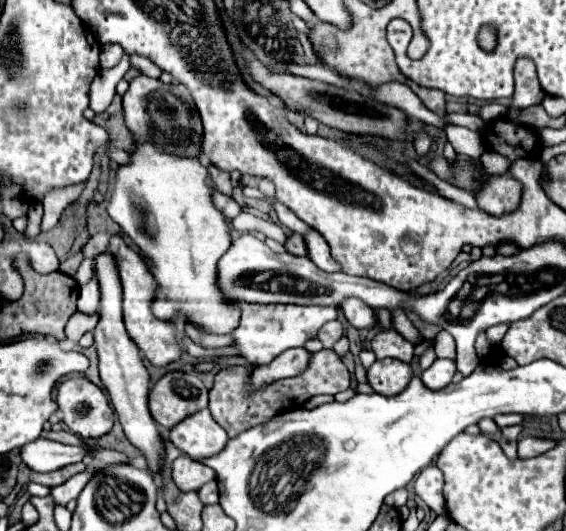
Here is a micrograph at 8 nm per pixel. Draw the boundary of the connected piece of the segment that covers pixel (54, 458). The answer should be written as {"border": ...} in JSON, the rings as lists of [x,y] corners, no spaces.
{"border":[[[38,438],[22,446],[22,460],[34,472],[52,472],[68,464],[82,462],[90,454],[84,446],[66,446],[60,442]]]}

